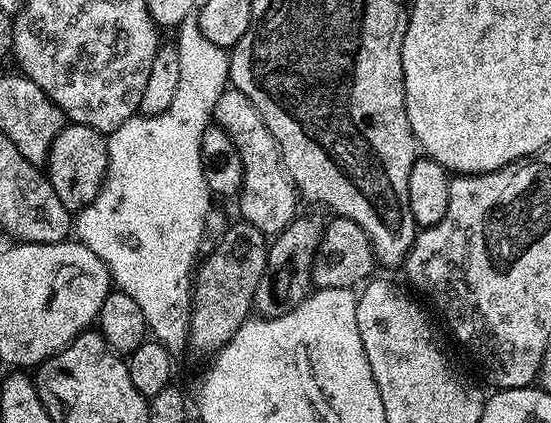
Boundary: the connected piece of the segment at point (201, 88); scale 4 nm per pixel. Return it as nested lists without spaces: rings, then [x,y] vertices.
[[[189,17],[181,23],[180,30],[177,32],[178,41],[176,48],[179,55],[180,63],[180,81],[176,88],[176,95],[172,99],[166,112],[162,112],[154,118],[135,117],[124,121],[114,131],[109,132],[106,148],[108,149],[108,169],[106,170],[106,179],[102,182],[102,188],[97,197],[91,201],[83,211],[77,212],[76,215],[76,239],[77,242],[83,243],[88,249],[92,249],[106,263],[106,268],[110,270],[110,278],[113,286],[117,290],[128,293],[136,305],[140,305],[140,310],[144,312],[144,321],[146,322],[149,334],[159,343],[163,343],[172,353],[177,352],[178,335],[186,337],[190,329],[190,312],[191,312],[191,294],[192,294],[192,272],[196,267],[194,254],[199,254],[202,246],[202,236],[204,231],[205,214],[208,213],[212,206],[212,196],[208,185],[204,181],[204,169],[202,168],[202,154],[200,153],[200,137],[206,127],[211,126],[214,106],[216,101],[228,89],[228,80],[230,78],[230,56],[227,48],[212,45],[198,28],[198,20]]]

